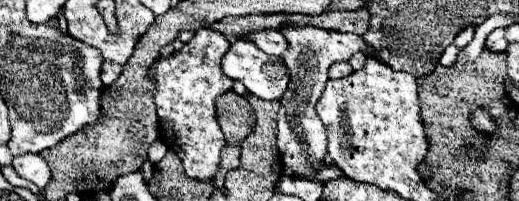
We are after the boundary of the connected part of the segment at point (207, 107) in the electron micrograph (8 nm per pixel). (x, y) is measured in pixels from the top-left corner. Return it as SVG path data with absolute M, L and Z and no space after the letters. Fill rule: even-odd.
M201 28L179 52L157 58L149 68L149 78L155 82L159 140L181 158L185 174L195 180L213 178L219 170L225 138L217 124L215 100L233 88L233 80L221 70L221 60L229 46L229 40L215 34L215 30Z

